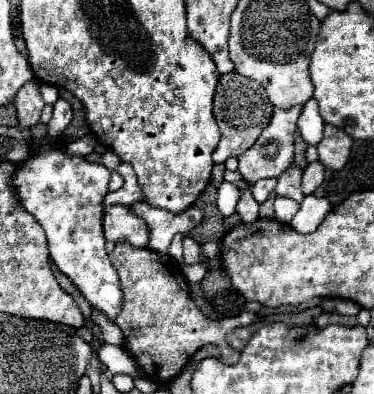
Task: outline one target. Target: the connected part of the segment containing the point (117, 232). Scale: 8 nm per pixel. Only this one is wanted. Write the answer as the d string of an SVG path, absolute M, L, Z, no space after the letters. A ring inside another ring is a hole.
M108 206L104 210L104 234L110 242L128 242L134 248L148 248L148 224L128 206Z

